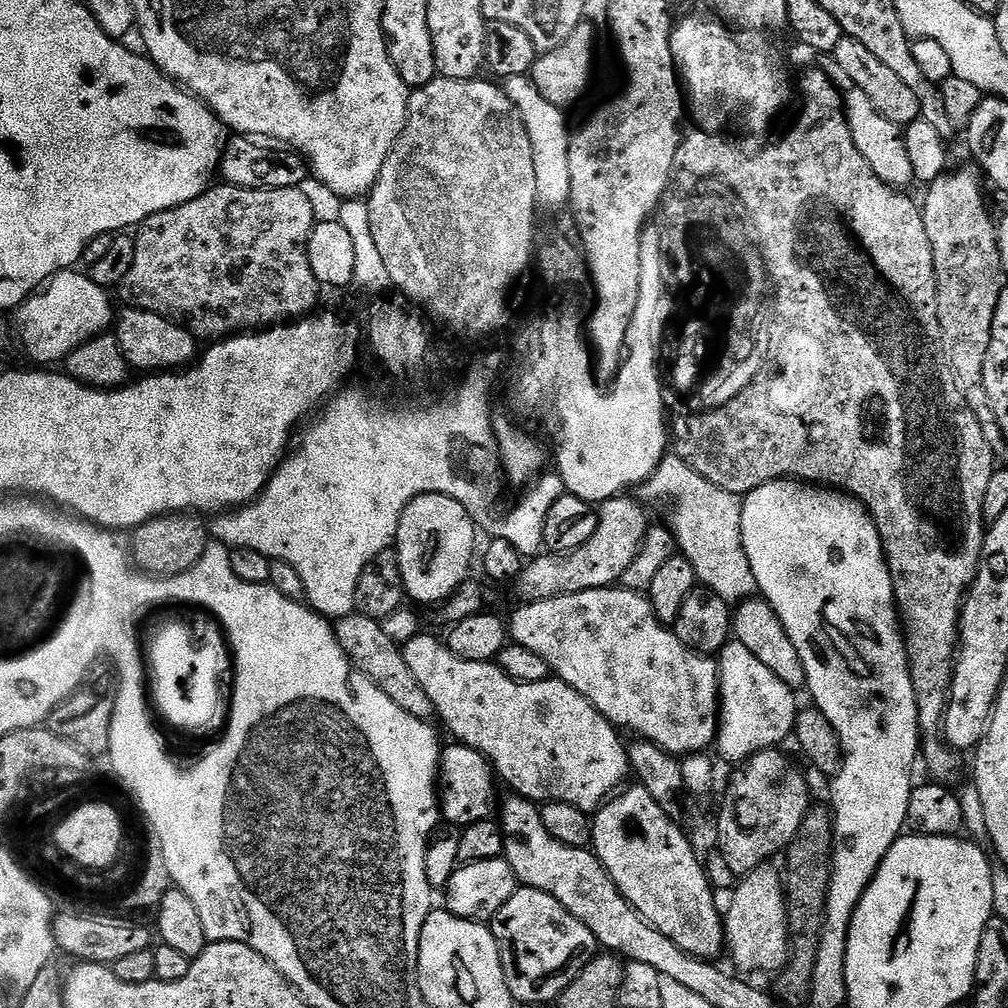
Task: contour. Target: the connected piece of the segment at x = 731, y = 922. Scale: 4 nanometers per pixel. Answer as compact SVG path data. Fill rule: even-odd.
M771 863L762 864L753 872L748 872L735 885L731 893L732 901L728 904L728 912L726 908L722 916L726 952L732 955L732 960L741 968L739 969L741 973L773 972L776 974L788 967L790 937L786 884L781 873L779 876L772 867Z

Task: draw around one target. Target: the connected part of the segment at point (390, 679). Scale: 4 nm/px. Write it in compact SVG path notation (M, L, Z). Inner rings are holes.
M353 614L339 617L334 627L338 642L348 655L348 659L359 672L371 678L393 702L402 706L402 710L406 710L419 720L431 721L436 716L434 702L430 702L426 690L422 690L418 678L414 678L414 670L410 670L406 662L403 647L399 643L396 645L395 638L384 629L385 625L381 621Z

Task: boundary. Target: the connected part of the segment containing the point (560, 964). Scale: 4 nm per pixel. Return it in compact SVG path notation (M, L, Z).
M517 887L510 902L492 917L490 927L500 947L506 986L517 1005L551 1005L598 955L598 945L590 926L570 914L558 898L537 888Z

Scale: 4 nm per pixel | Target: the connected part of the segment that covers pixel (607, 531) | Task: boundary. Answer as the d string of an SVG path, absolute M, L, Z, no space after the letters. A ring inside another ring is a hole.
M621 494L605 500L599 505L600 521L590 542L582 542L582 546L569 552L545 551L525 563L520 577L514 582L517 601L527 602L532 596L537 596L540 600L558 598L562 594L578 594L582 590L619 585L650 527L648 512L643 507L648 509L635 495L632 497L632 494Z

